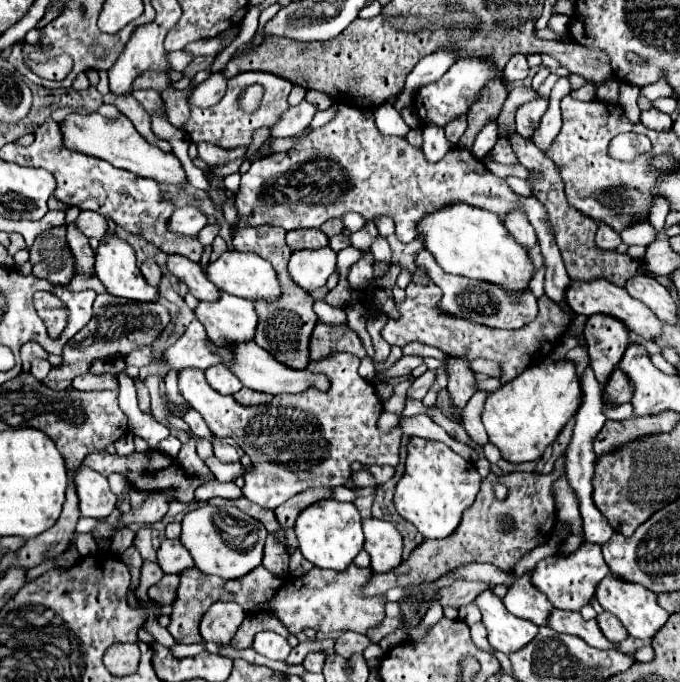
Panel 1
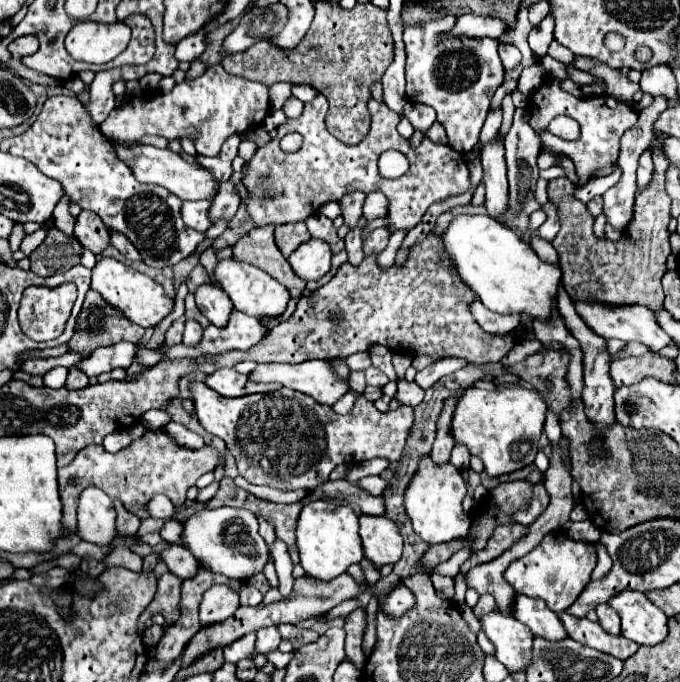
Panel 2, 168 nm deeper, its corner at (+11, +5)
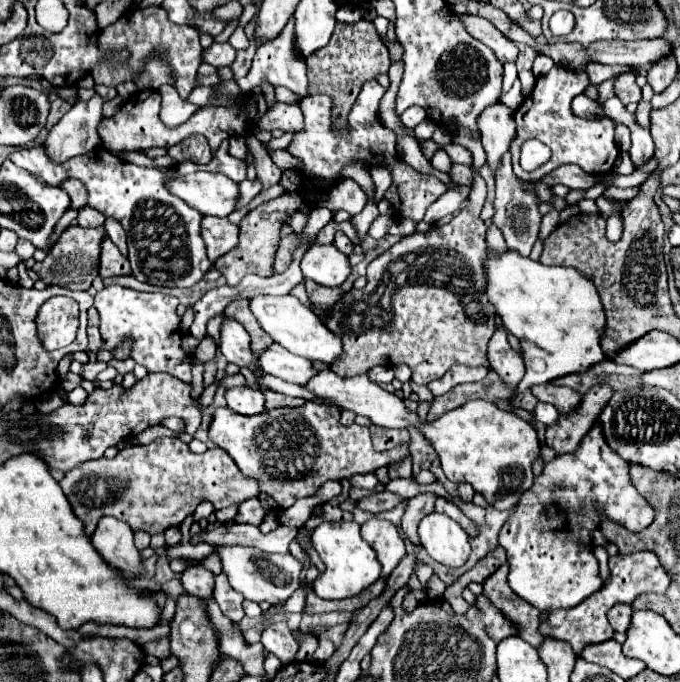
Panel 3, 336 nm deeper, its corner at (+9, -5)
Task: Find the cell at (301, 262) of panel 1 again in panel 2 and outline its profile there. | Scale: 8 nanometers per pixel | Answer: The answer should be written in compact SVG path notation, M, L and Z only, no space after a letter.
M310 238L308 242L300 244L290 256L288 262L296 276L302 280L318 280L330 270L330 258L332 252L324 240Z

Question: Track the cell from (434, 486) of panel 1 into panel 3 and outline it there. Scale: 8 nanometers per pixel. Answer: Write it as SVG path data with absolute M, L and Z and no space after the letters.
M432 512L418 526L422 546L436 562L448 568L460 568L470 556L468 534L446 514Z

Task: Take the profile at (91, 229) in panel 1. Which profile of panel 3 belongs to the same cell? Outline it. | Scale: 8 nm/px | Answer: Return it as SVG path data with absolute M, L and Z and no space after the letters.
M106 238L102 244L102 256L100 256L100 276L124 276L132 274L130 262L120 254L120 250Z

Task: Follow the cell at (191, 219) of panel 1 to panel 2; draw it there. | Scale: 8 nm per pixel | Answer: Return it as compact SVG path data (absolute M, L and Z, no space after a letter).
M198 200L198 202L182 202L180 208L182 220L188 228L194 228L198 232L206 232L210 228L208 220L208 200Z

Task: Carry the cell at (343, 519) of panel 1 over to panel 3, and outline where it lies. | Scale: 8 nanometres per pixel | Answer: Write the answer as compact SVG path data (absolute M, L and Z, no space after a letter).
M322 522L312 532L312 544L320 556L320 560L326 564L326 570L316 578L314 592L316 596L324 600L344 600L358 596L362 590L366 590L370 584L374 584L380 578L380 562L376 558L376 552L364 542L360 536L360 524L358 522Z

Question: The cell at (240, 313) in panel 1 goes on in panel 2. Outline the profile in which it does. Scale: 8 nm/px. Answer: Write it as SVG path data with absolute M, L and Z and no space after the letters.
M232 310L228 324L216 328L214 324L204 328L204 336L196 348L182 348L180 358L198 358L202 354L224 354L232 350L248 350L264 338L264 330L258 318L248 316L240 310Z

